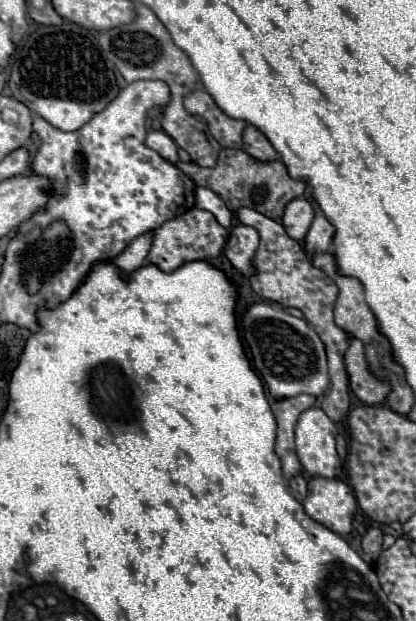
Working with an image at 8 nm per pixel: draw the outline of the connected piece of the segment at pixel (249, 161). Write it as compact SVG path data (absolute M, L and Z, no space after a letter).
M221 149L217 165L213 169L203 169L203 167L197 167L195 163L183 163L183 161L179 161L177 167L187 177L191 177L195 185L209 187L219 199L223 199L229 211L237 211L239 207L249 207L275 221L281 221L285 205L301 197L305 191L305 183L291 179L281 161L261 163L261 161L255 161L253 157L247 157L243 149Z

